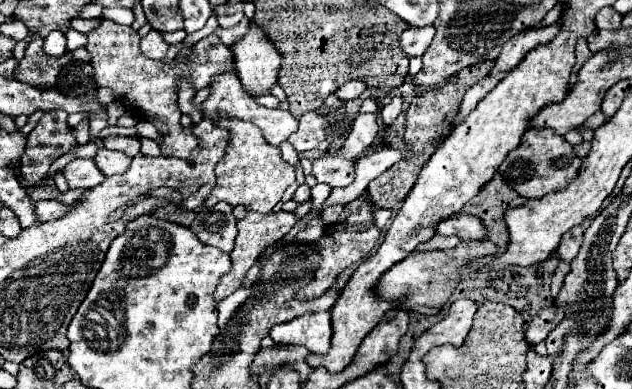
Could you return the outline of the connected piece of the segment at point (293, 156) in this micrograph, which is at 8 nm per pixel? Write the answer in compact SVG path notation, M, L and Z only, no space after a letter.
M288 141L283 142L280 146L283 159L292 165L296 171L296 181L299 185L305 183L303 168L299 159L298 152L291 146Z

